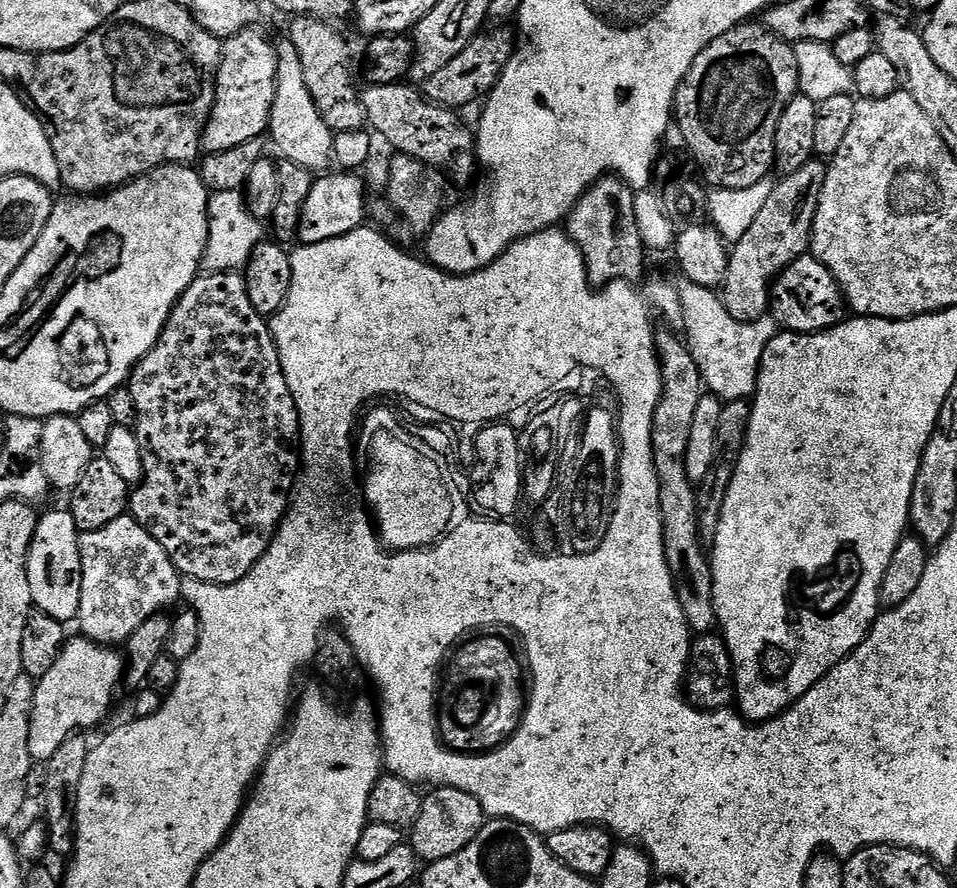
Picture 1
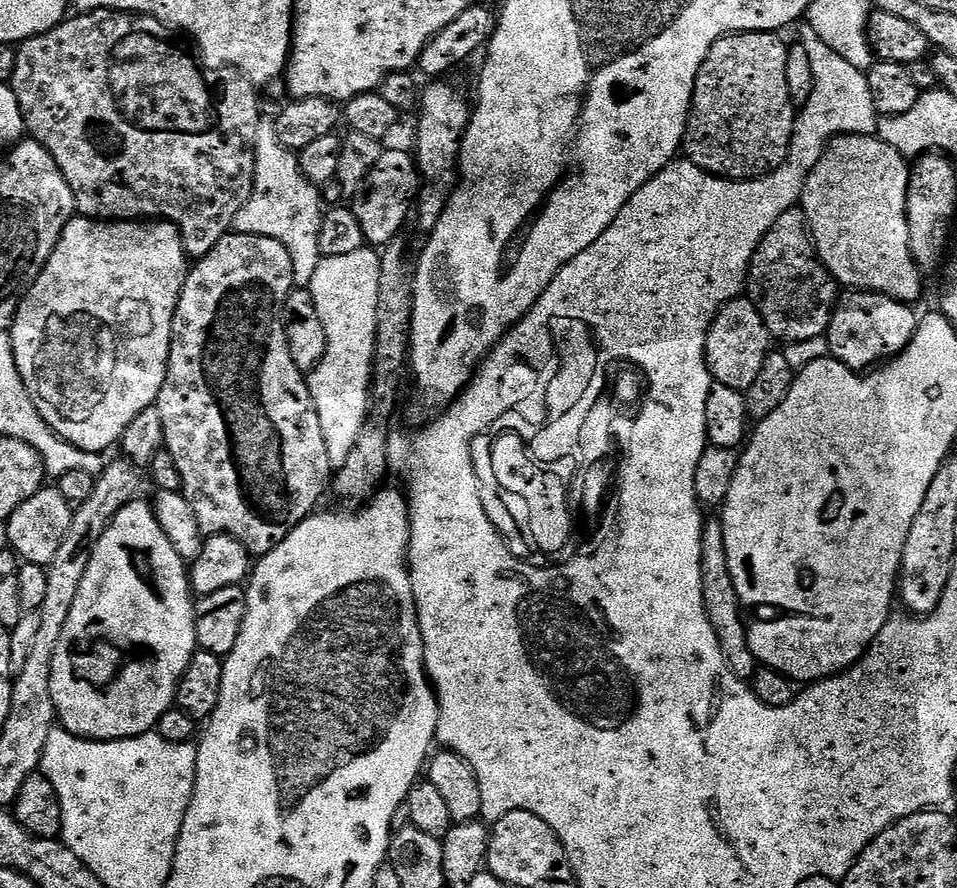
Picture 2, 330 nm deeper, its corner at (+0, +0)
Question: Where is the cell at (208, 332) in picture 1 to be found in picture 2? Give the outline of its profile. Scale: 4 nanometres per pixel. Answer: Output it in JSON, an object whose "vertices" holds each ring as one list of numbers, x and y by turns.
{"vertices":[[231,231,223,236,210,250,210,254,199,257,191,265,188,281,180,295,180,301,176,307,176,317,172,323,172,345,170,346,170,358,168,359,168,373,162,382,162,390,158,394,154,407,158,414,162,414,162,430,164,431,164,447,174,458,177,472,181,475,183,484,183,496,189,500,197,515,198,526,205,537,209,536,233,536,247,546,253,557,259,558,270,554,270,550,277,548,279,544,291,534,294,529,317,511,320,499,324,492,329,491,334,475,334,465,330,458,330,450,326,450,326,438,322,438,322,422,318,418,318,410,312,401,312,391,308,389,305,373,298,370,294,364,294,358,290,358,290,346,284,333,283,323,264,324,260,316,252,316,252,312,276,312,283,313,284,303,294,291,294,266,290,262,290,254,282,242,265,236,254,234,242,234]]}

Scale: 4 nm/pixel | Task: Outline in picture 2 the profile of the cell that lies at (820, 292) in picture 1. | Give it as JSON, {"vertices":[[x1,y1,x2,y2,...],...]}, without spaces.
{"vertices":[[845,291,832,312,832,321,826,333,831,359,863,373,904,352,914,338,918,323,918,315,912,308,915,307,911,303,883,296,881,292]]}

